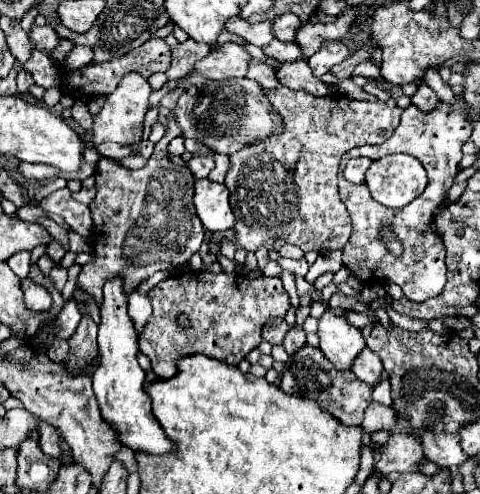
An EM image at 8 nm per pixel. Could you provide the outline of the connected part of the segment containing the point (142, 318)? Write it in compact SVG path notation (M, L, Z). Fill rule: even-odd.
M131 292L129 294L129 316L131 316L133 324L135 324L137 334L141 334L147 320L151 318L151 302L149 302L149 298L145 298L145 296L137 294L137 292Z

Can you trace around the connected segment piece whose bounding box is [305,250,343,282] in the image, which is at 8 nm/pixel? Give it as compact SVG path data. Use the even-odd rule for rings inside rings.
M331 250L331 252L321 254L321 256L317 258L317 262L311 264L311 268L309 268L305 280L307 280L307 282L315 282L317 276L321 276L323 272L331 272L331 274L335 274L335 272L343 266L343 262L341 262L341 254L343 254L341 250Z

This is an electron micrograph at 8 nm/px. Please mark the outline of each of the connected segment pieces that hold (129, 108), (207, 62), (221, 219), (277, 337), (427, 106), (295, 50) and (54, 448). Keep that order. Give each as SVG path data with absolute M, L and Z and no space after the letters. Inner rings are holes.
M127 74L115 92L111 92L105 100L105 106L99 110L99 114L93 116L93 144L103 142L119 142L119 144L135 144L143 136L143 120L149 108L149 96L151 86L147 78L141 74Z
M235 42L215 46L211 48L207 58L195 64L193 72L185 80L179 80L179 86L181 88L189 88L189 86L203 88L209 80L223 82L229 78L243 78L247 74L249 62L251 62L249 52Z
M209 178L195 180L195 208L207 232L225 232L235 224L225 184L211 182Z
M271 318L263 328L263 340L267 340L273 346L283 344L283 338L287 332L289 332L289 326L283 318Z
M421 84L421 86L417 88L417 92L415 92L415 96L411 98L411 102L413 102L419 110L423 110L423 112L433 112L433 108L435 108L437 102L439 102L439 98L437 98L437 94L435 94L427 84Z
M273 40L271 46L265 46L263 50L265 50L267 56L273 56L273 58L277 58L281 62L293 62L297 58L305 58L305 56L301 56L301 48L295 46L295 42L289 44L289 42Z
M41 422L39 426L39 446L41 450L51 456L51 458L57 458L61 454L61 448L59 448L59 440L61 436L57 434L57 430L53 430L53 426L49 426L47 422Z

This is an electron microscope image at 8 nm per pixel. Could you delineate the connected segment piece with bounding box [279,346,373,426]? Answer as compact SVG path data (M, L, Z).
M303 346L299 352L295 352L289 360L289 368L281 376L279 388L289 394L297 394L303 398L309 398L317 402L325 412L333 414L341 420L345 426L357 426L363 422L365 408L373 402L371 398L371 386L361 382L351 370L337 370L319 348Z

